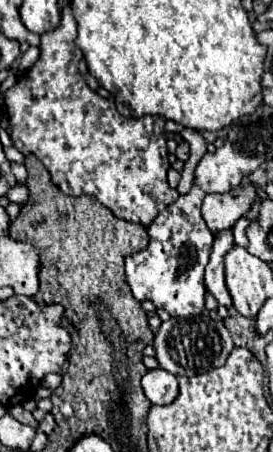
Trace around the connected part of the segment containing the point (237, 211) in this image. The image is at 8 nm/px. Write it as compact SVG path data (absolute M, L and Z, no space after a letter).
M252 185L234 187L232 191L222 195L208 193L202 203L202 217L208 229L216 235L216 231L234 227L234 223L246 215L246 211L254 201L256 201L256 189Z

